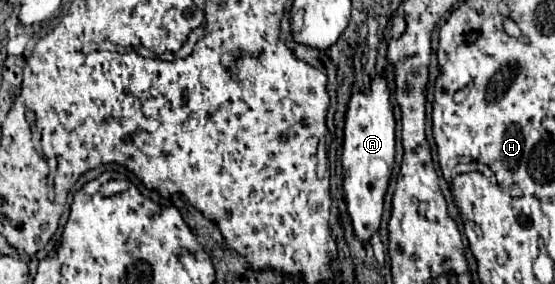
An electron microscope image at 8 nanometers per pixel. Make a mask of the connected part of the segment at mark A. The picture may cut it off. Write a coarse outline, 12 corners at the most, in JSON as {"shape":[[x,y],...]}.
{"shape":[[384,77],[344,113],[344,195],[360,241],[380,227],[394,163]]}

